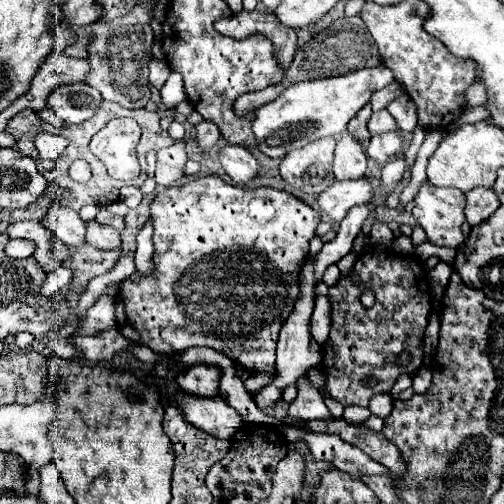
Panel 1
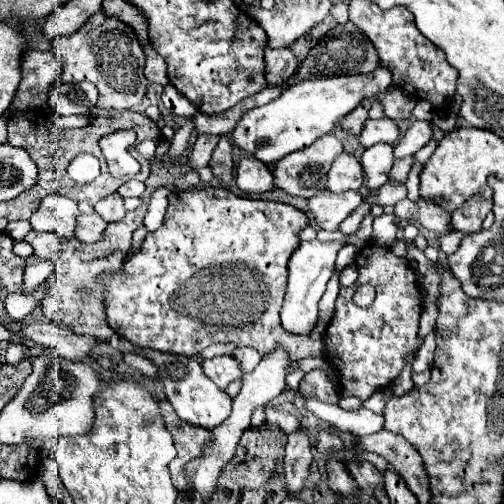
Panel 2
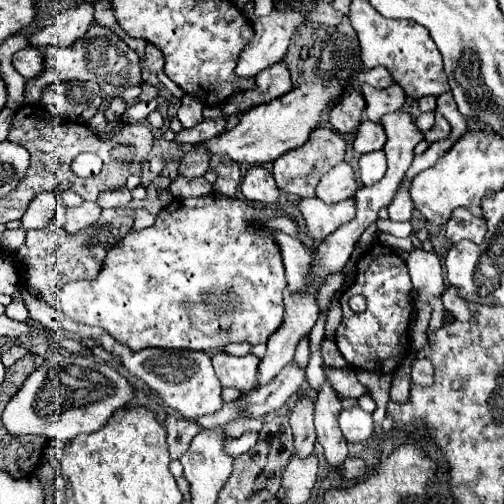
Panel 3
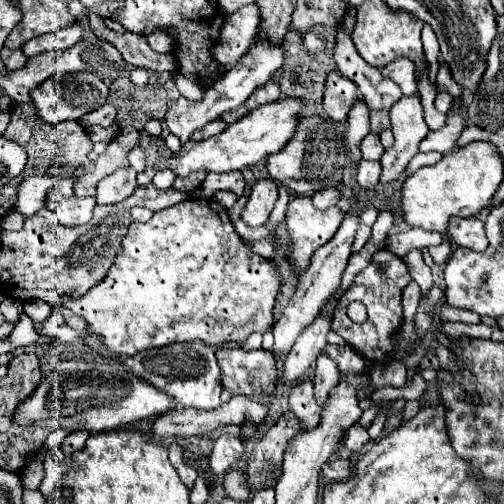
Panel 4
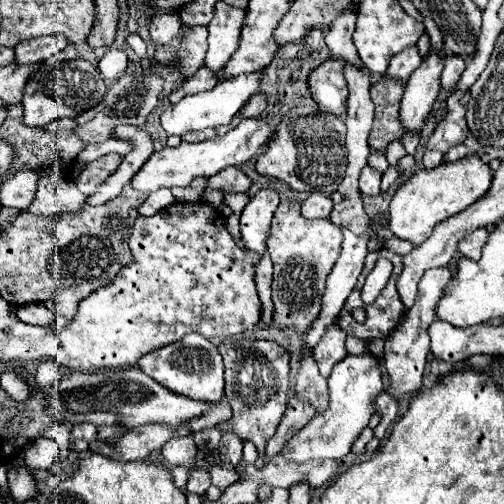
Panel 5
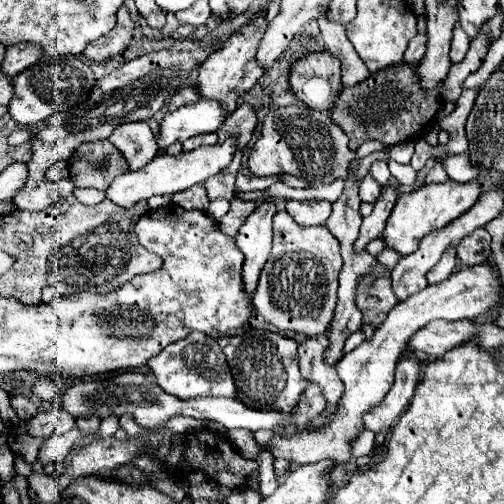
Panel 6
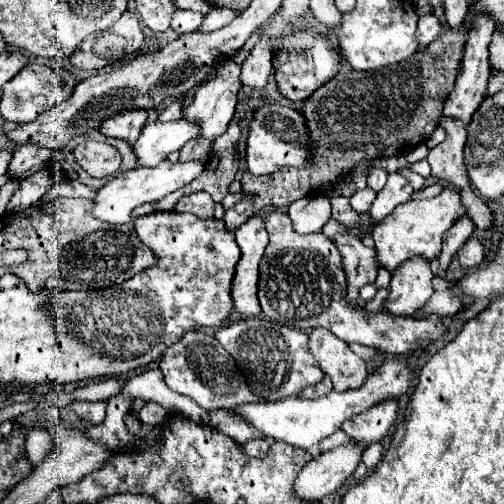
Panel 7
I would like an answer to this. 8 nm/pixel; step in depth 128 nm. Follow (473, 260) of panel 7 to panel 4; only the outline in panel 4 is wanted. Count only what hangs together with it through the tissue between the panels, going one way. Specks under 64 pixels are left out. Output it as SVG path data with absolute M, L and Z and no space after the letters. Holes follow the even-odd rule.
M452 216L448 224L448 236L454 240L454 244L470 250L482 252L488 246L488 238L484 234L484 222L480 218Z

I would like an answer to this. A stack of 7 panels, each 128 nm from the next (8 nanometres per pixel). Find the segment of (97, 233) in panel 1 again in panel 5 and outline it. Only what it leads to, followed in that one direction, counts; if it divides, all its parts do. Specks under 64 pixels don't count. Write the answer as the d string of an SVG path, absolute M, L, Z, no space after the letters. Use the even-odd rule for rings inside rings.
M41 167L36 170L39 174L38 192L28 208L34 214L64 214L64 212L80 212L86 204L88 196L84 196L76 184L53 174L52 168Z

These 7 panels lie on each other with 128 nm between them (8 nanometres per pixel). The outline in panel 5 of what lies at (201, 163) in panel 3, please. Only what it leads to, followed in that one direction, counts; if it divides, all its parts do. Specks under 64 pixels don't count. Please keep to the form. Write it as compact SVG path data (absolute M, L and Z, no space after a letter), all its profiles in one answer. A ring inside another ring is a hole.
M196 178L196 180L192 180L192 184L188 188L174 188L172 194L176 198L180 198L182 202L198 202L202 192L204 192L204 186L206 186L206 180L204 178Z

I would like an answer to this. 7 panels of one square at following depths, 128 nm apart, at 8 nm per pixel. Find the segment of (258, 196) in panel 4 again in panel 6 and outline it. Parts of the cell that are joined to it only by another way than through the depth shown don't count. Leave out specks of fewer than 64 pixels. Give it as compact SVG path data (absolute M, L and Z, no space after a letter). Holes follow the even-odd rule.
M264 200L244 222L236 236L238 248L244 252L244 288L252 296L258 276L272 248L272 216L276 214L274 200Z

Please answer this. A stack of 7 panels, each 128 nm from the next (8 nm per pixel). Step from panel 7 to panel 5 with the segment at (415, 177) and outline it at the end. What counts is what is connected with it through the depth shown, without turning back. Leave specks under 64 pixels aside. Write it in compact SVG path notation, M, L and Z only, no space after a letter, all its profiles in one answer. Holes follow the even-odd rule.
M396 139L392 141L387 146L386 158L390 166L396 166L398 159L401 159L405 155L407 155L407 152L405 148L403 147L400 139Z

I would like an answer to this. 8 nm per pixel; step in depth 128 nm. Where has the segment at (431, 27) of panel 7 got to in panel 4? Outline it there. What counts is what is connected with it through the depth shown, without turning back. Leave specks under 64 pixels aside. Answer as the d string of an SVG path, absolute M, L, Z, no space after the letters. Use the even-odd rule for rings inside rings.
M398 58L394 60L392 64L384 66L384 70L380 70L384 78L390 78L394 80L400 88L402 88L402 94L406 96L412 96L418 92L416 88L416 80L414 80L414 64L406 58Z

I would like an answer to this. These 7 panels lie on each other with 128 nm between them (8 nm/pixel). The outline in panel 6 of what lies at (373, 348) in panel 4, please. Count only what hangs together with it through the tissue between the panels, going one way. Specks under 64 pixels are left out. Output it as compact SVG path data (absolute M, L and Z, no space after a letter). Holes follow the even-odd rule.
M380 262L356 286L356 306L364 316L362 324L378 328L398 302L398 296L392 292L390 270L384 268Z

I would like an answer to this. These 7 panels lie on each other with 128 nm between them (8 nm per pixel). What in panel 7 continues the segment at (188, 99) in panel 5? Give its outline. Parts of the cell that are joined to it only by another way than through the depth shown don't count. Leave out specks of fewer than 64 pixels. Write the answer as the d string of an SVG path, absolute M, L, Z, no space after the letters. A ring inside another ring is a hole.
M184 118L172 120L172 122L146 124L140 138L134 144L138 166L160 164L170 152L180 150L188 140L196 138L198 132L200 132L200 126Z

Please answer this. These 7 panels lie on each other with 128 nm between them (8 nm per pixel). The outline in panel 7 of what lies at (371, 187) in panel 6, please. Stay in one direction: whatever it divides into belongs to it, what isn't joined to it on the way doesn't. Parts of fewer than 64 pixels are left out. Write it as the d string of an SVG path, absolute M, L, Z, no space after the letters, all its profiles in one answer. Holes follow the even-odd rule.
M368 186L362 188L362 190L356 190L356 194L350 198L350 204L356 212L364 212L364 210L370 210L372 202L376 198L376 192L372 192Z

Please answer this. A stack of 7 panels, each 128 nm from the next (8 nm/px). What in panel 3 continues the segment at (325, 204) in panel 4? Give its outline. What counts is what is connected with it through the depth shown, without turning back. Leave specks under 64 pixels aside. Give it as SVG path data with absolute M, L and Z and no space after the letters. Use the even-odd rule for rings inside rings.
M344 160L344 162L336 164L330 172L326 172L326 176L320 180L320 184L316 188L316 196L328 204L334 204L334 202L354 196L356 190L358 190L356 174L354 174L352 166Z

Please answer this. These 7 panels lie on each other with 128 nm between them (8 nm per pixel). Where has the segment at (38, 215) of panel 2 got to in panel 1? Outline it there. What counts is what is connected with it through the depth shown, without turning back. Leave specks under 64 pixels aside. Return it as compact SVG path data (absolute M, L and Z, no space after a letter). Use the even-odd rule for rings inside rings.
M58 202L52 204L48 214L42 218L42 224L68 246L80 246L86 242L86 224L78 216L78 212L64 208Z

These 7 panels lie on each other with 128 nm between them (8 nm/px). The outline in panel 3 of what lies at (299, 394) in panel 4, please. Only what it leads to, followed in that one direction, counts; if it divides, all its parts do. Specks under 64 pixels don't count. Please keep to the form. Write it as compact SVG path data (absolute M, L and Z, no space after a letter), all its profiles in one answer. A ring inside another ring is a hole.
M300 398L290 414L290 426L294 432L294 456L312 456L314 454L314 442L316 442L316 432L314 432L314 404L308 398Z

